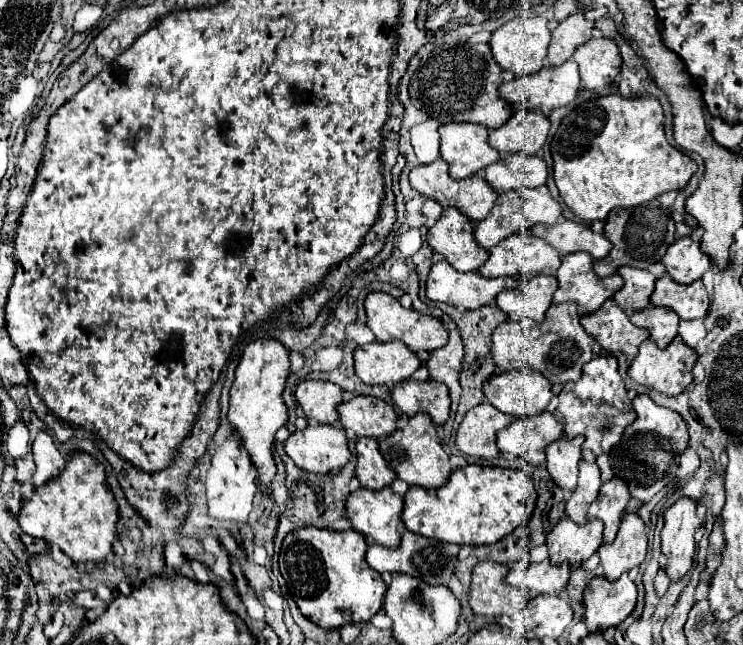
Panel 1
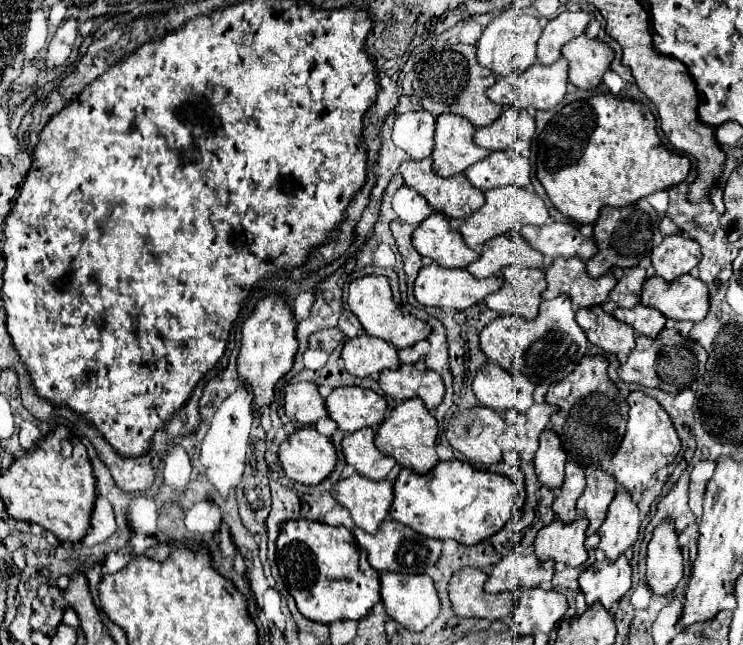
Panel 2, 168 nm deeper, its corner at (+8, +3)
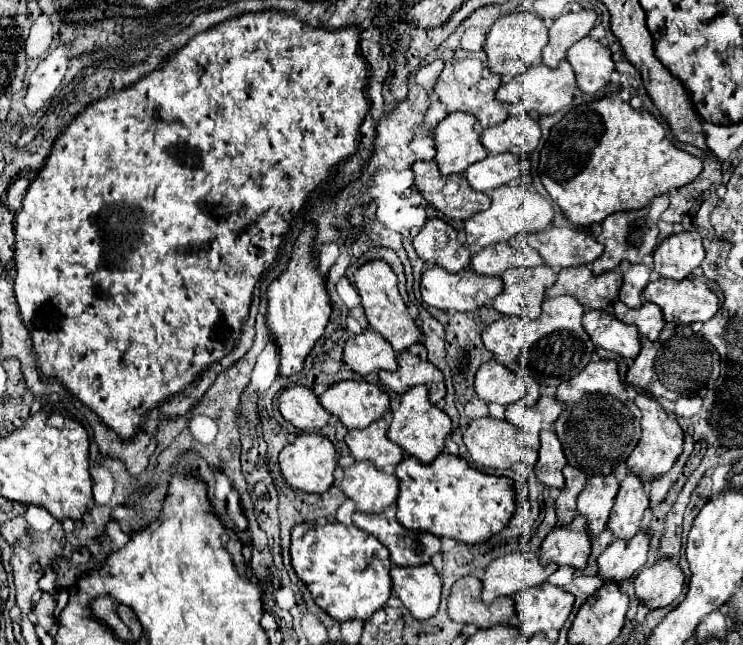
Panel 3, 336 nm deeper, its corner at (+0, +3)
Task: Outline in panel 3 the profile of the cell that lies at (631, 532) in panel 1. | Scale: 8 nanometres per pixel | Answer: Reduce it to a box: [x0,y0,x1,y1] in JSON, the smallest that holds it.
[607,474,649,540]

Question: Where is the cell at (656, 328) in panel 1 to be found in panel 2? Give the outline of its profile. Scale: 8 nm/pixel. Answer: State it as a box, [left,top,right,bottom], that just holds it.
[613,304,667,338]

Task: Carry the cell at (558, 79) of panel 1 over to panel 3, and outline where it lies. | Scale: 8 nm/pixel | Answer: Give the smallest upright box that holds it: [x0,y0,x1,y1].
[495,60,577,116]

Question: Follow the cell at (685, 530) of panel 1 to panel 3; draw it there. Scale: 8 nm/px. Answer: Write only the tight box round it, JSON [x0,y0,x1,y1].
[635,558,685,608]

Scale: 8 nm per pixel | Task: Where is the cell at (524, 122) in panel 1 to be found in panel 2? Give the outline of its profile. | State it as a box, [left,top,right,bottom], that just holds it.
[475,108,535,154]

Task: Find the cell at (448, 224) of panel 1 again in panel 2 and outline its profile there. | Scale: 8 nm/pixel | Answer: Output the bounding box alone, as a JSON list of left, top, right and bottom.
[413,212,479,268]

